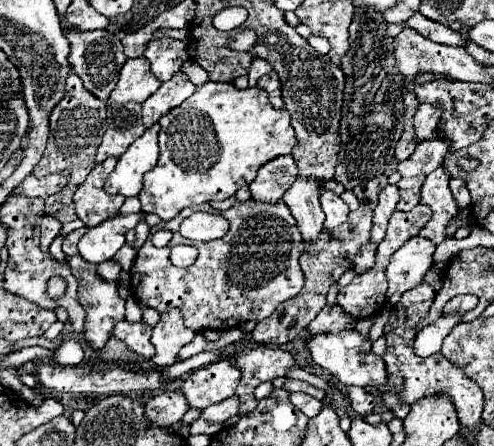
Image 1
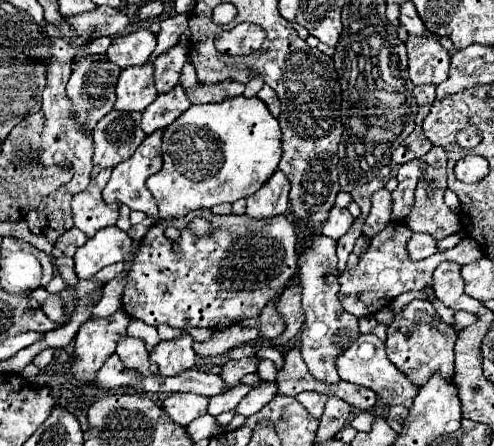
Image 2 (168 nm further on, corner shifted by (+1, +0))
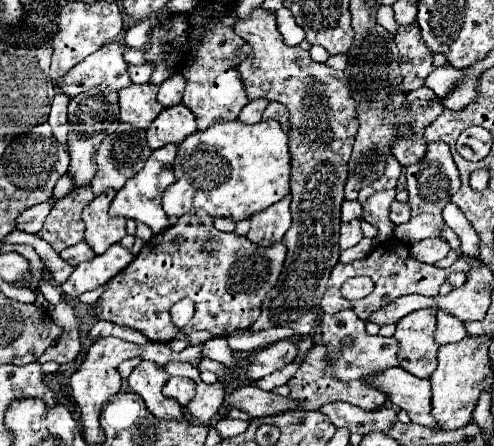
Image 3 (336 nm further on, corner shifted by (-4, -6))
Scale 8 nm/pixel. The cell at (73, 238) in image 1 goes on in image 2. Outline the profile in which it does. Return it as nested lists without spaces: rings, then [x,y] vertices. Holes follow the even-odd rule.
[[[70,228],[66,230],[54,244],[54,250],[52,250],[52,256],[74,256],[74,252],[84,246],[88,240],[88,236],[78,230],[78,228]]]

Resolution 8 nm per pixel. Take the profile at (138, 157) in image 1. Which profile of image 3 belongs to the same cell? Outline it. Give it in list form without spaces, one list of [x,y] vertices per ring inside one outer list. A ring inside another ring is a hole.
[[[167,144],[165,148],[159,148],[155,150],[149,160],[145,162],[145,168],[133,176],[115,196],[115,200],[111,202],[111,208],[109,208],[109,214],[111,216],[123,216],[123,218],[131,218],[135,222],[143,222],[147,224],[155,234],[163,232],[169,228],[169,222],[167,222],[167,214],[163,212],[163,206],[161,206],[161,196],[163,192],[175,184],[175,174],[173,174],[173,164],[175,164],[175,148],[177,144]]]

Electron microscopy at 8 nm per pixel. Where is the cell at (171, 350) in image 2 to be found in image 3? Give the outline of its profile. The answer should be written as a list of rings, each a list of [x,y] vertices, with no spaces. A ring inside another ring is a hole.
[[[169,378],[169,382],[163,386],[163,394],[177,400],[181,406],[187,406],[195,396],[195,382],[189,378]]]

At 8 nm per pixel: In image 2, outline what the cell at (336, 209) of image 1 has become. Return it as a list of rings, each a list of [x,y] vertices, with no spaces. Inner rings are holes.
[[[334,206],[334,210],[330,210],[330,218],[326,218],[326,226],[322,226],[322,234],[332,240],[338,240],[348,232],[352,222],[354,222],[354,218],[350,216],[350,212],[346,208]]]

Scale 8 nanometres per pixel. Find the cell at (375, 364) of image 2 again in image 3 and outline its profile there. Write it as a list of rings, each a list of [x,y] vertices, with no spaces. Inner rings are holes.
[[[389,368],[383,374],[365,378],[367,382],[375,384],[379,390],[387,392],[391,402],[405,410],[411,422],[437,428],[435,418],[431,416],[431,382],[407,374],[403,368]]]

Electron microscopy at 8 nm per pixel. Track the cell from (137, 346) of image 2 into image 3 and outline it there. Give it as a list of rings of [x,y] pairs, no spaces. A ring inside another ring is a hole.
[[[143,360],[129,376],[129,386],[135,394],[139,394],[153,416],[163,420],[187,420],[183,408],[175,400],[167,400],[161,392],[163,384],[171,376],[163,372],[155,362]]]

